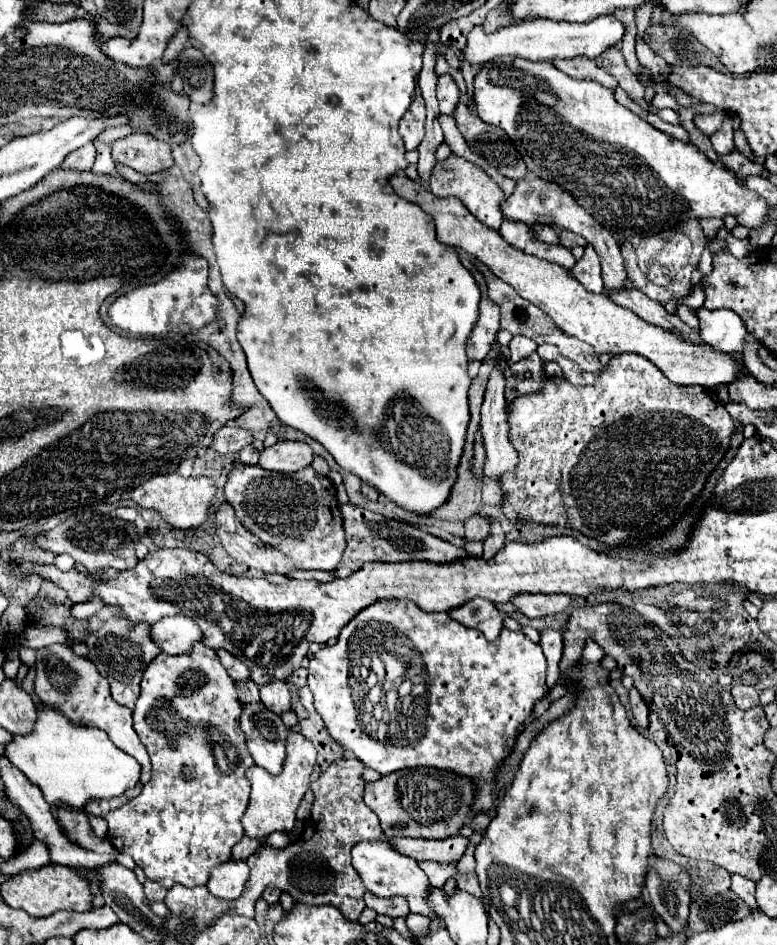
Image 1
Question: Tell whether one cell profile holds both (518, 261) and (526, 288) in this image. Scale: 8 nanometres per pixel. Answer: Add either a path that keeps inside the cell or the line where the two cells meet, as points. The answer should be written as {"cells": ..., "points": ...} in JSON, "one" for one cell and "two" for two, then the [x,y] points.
{"cells":"one","points":[[528,275]]}

